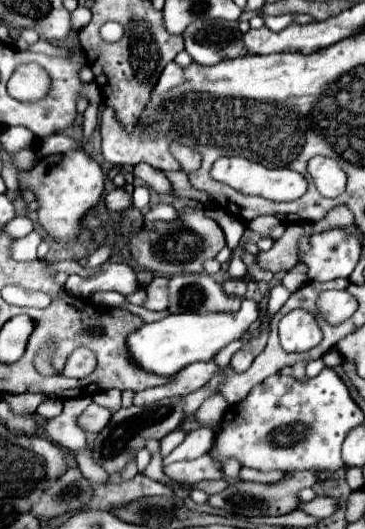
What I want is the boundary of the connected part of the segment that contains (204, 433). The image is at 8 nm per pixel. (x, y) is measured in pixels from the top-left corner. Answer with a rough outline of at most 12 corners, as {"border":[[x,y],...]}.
{"border":[[206,426],[188,432],[178,448],[164,456],[164,466],[206,454],[214,442]]}

